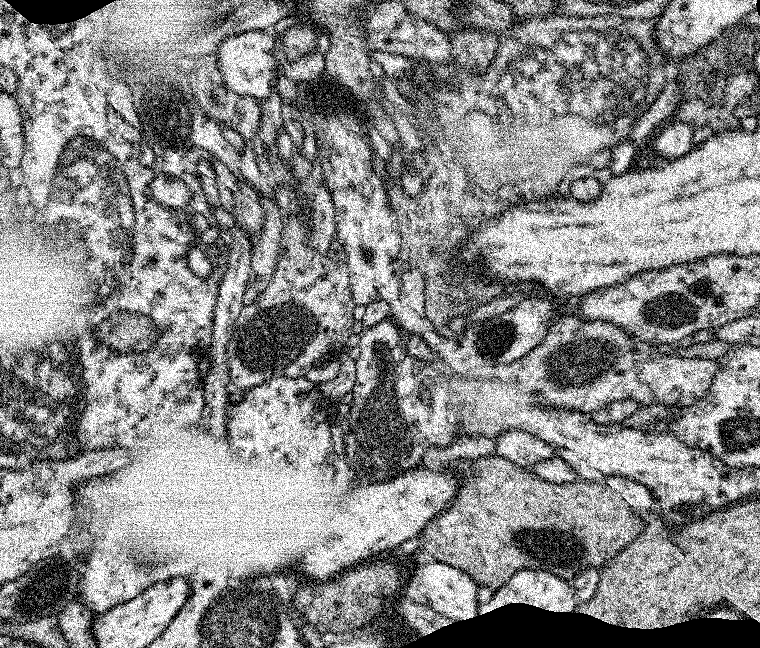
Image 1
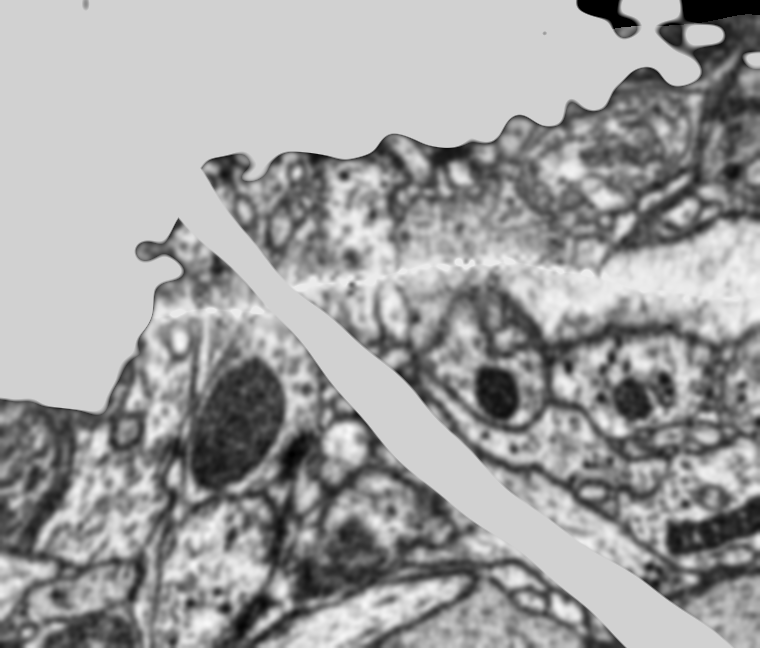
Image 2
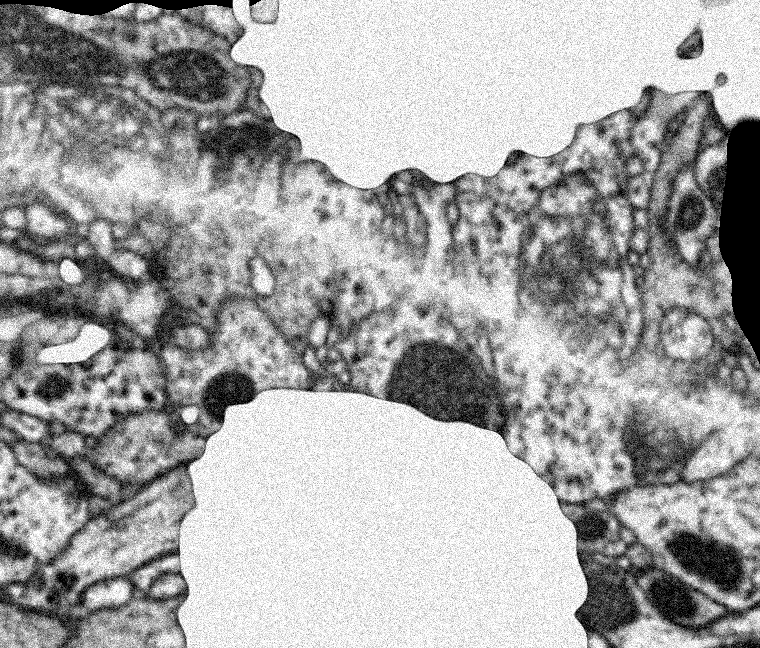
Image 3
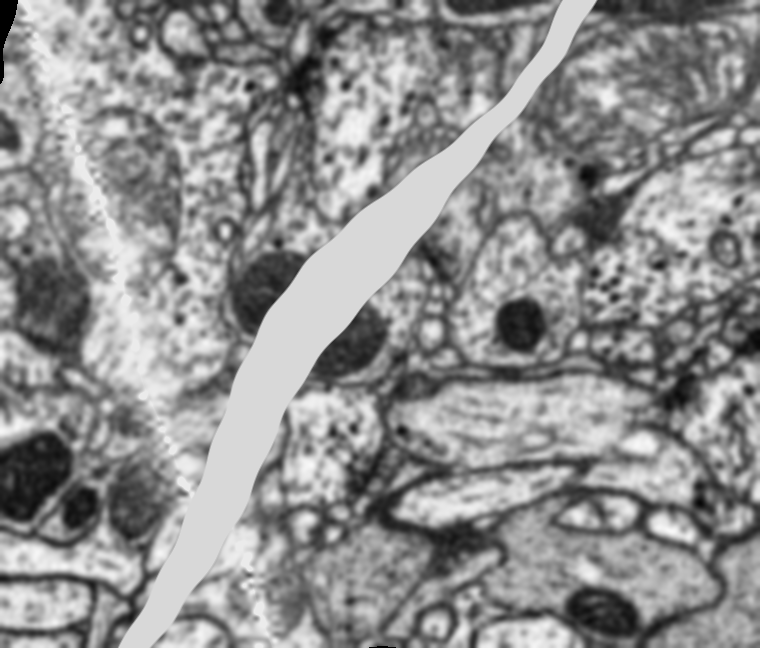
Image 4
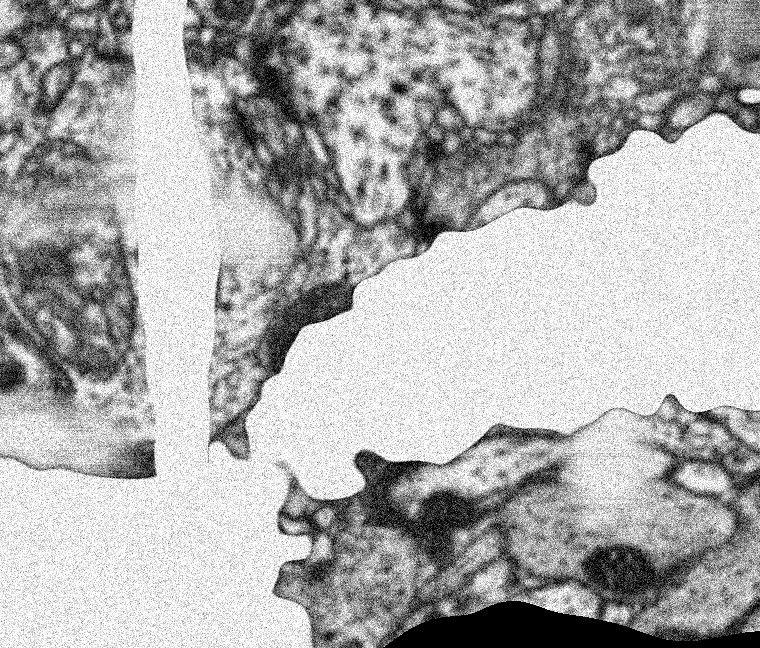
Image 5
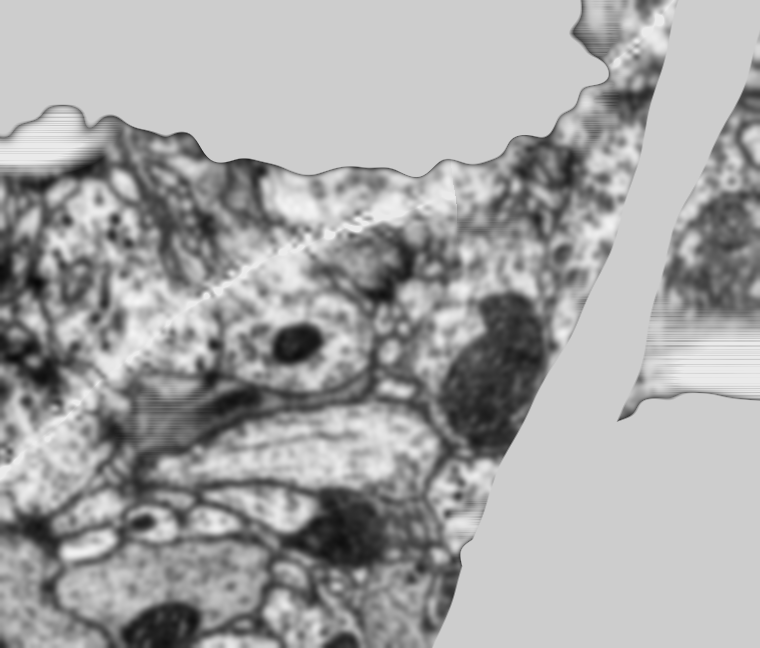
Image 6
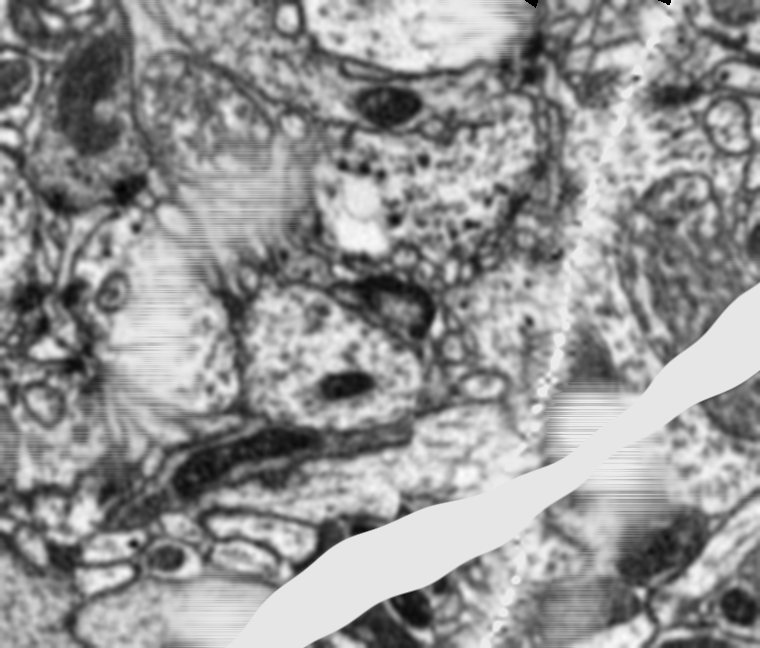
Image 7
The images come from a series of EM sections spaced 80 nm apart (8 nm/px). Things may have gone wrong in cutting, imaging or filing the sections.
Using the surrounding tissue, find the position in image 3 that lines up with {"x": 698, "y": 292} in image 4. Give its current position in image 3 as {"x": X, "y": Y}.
{"x": 50, "y": 405}

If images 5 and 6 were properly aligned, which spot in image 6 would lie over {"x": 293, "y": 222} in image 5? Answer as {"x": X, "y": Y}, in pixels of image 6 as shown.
{"x": 559, "y": 226}

